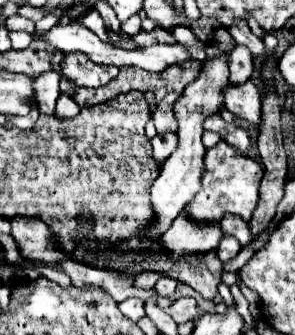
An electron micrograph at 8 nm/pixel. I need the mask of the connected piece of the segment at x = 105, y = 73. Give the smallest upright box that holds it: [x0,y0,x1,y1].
[60,51,120,87]

